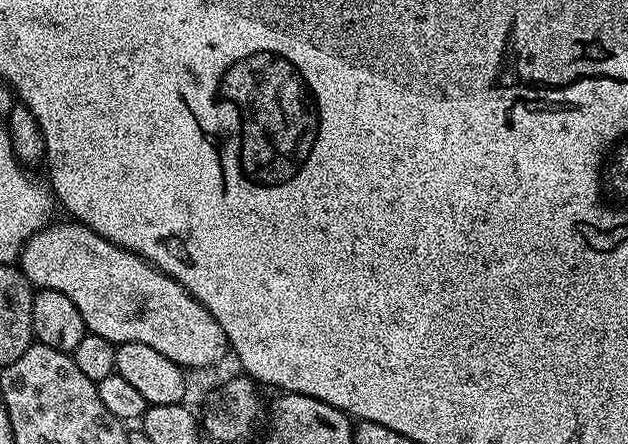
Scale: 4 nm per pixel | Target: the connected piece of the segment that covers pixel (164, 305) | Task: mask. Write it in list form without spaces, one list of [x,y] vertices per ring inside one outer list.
[[[67,221],[68,223],[53,222],[51,225],[44,227],[38,233],[34,233],[24,242],[24,247],[20,251],[18,266],[23,271],[24,276],[32,282],[33,288],[43,289],[45,291],[57,291],[58,293],[66,293],[66,297],[70,297],[70,301],[74,301],[74,306],[78,308],[78,313],[82,313],[82,321],[85,328],[91,334],[98,337],[106,337],[106,341],[111,343],[137,343],[138,345],[150,345],[150,349],[158,349],[158,353],[162,353],[165,357],[170,357],[170,361],[174,361],[179,367],[191,369],[191,367],[212,367],[215,363],[220,363],[224,359],[224,354],[229,354],[230,348],[228,338],[222,329],[222,325],[218,325],[218,321],[214,321],[214,317],[208,310],[201,305],[199,301],[192,296],[188,290],[182,285],[178,285],[178,281],[174,281],[166,273],[162,273],[153,263],[148,263],[140,255],[135,255],[132,251],[122,249],[118,245],[114,245],[110,241],[106,241],[106,237],[102,237],[98,233],[94,233],[94,229],[90,229],[86,225],[75,221]]]

